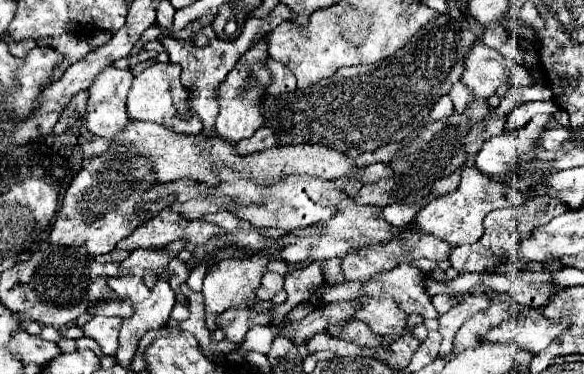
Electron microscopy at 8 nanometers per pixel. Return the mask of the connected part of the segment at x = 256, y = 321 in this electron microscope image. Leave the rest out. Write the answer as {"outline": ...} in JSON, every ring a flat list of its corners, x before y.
{"outline":[[244,307,244,309,226,309,224,313,220,313,220,317,216,317,216,321,218,327,224,329,228,339,240,343,252,325,268,325,270,317,266,313,256,313]]}

